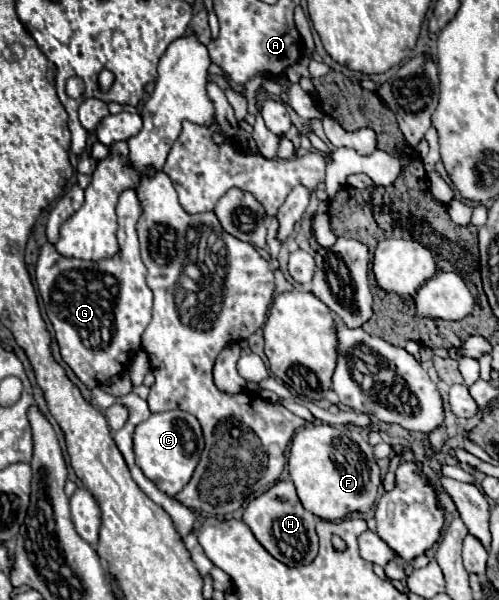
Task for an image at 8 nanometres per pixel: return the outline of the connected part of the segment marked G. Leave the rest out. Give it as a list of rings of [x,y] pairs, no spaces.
[[[133,187],[125,189],[119,195],[119,203],[117,203],[119,253],[115,257],[99,259],[99,261],[83,261],[83,259],[63,257],[61,253],[55,251],[53,243],[45,243],[37,259],[35,279],[37,279],[37,287],[45,303],[47,317],[51,319],[55,327],[55,337],[61,349],[61,357],[73,369],[73,373],[91,389],[127,369],[137,349],[141,349],[141,335],[151,321],[153,293],[145,283],[147,269],[139,257],[139,239],[137,239],[137,221],[141,213],[143,213],[143,205],[139,201],[137,189]]]

